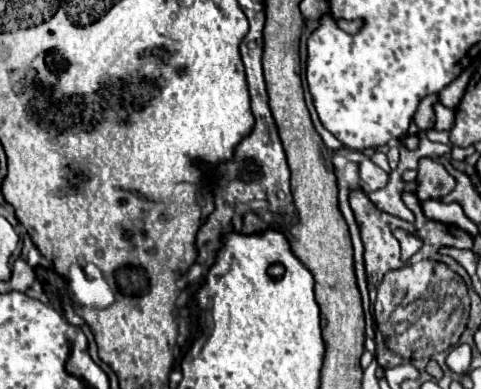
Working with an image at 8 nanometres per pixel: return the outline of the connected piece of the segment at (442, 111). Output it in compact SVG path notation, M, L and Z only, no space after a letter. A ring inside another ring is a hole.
M436 104L434 106L434 112L436 112L436 130L450 130L452 124L454 124L454 110L442 106L442 104Z

